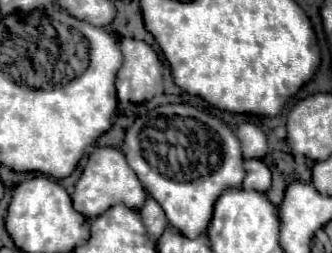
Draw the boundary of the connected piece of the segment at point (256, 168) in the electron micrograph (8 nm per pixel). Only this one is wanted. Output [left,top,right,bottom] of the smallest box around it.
[243,161,271,191]

